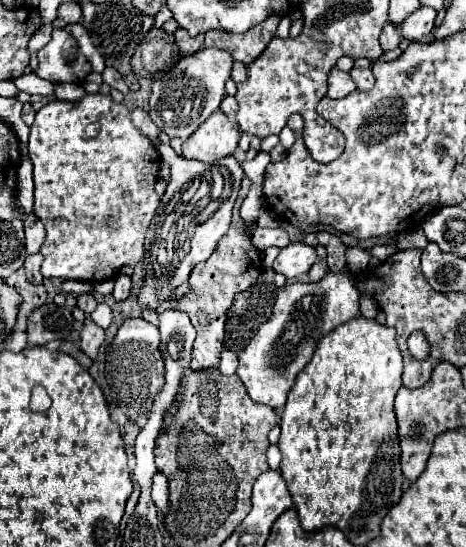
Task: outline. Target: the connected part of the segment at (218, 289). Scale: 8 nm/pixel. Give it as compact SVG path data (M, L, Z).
M245 177L241 181L239 195L237 195L237 201L233 207L231 227L229 227L227 235L223 235L223 239L219 241L219 247L213 251L213 255L193 269L193 273L189 277L191 293L181 297L173 305L175 309L179 307L181 311L185 311L189 315L193 327L197 329L197 337L193 343L193 357L191 357L191 369L193 371L201 371L201 369L209 369L209 367L219 365L219 355L223 349L223 331L225 331L227 309L231 307L235 293L249 289L261 273L261 253L253 247L249 227L239 217L239 207L243 203L243 199L247 197L249 187L251 187L251 181Z

